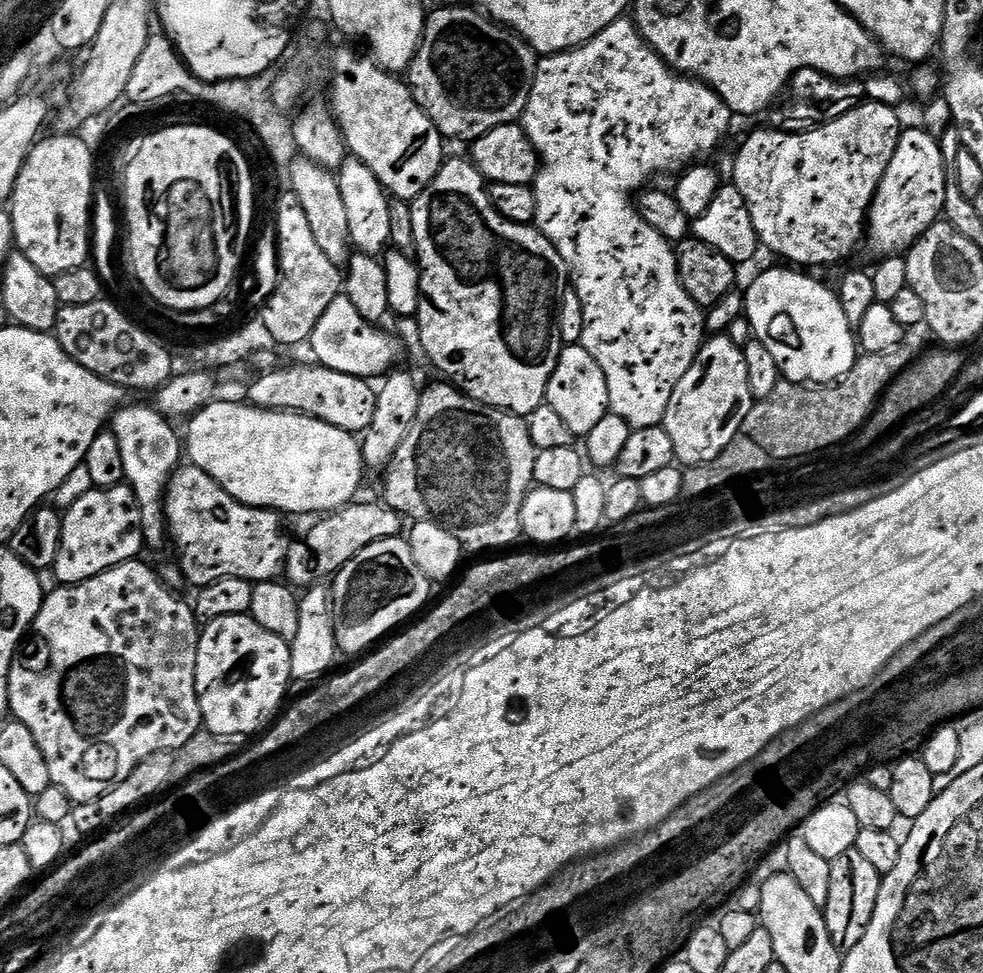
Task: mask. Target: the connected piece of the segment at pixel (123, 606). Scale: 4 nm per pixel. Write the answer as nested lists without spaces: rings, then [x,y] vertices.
[[[140,558],[127,560],[81,584],[53,587],[53,592],[51,589],[51,591],[45,595],[44,604],[40,607],[40,613],[36,616],[36,623],[34,625],[34,636],[36,632],[36,640],[29,639],[27,643],[17,651],[16,656],[12,659],[12,665],[10,666],[10,674],[8,675],[8,711],[14,717],[15,723],[26,726],[26,730],[30,730],[30,734],[34,734],[34,742],[38,742],[38,750],[42,750],[42,758],[46,758],[46,766],[50,766],[50,778],[52,779],[53,785],[62,790],[66,790],[66,794],[72,799],[73,805],[76,806],[90,804],[98,797],[105,796],[110,790],[114,790],[114,786],[126,782],[126,778],[130,778],[130,774],[134,774],[136,767],[146,758],[150,758],[150,754],[158,754],[159,752],[170,752],[174,754],[182,746],[186,746],[186,742],[190,742],[190,738],[194,738],[194,734],[198,734],[202,731],[204,719],[202,718],[202,706],[198,702],[198,690],[196,689],[198,646],[200,645],[200,633],[202,631],[201,625],[198,623],[198,617],[194,611],[193,605],[189,603],[189,601],[187,604],[186,601],[179,600],[179,598],[172,593],[175,591],[164,583],[161,573],[159,571],[155,572],[150,565],[143,564],[142,561],[143,559]]]

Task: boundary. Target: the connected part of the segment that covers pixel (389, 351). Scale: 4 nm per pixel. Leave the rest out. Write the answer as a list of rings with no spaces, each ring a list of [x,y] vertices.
[[[336,296],[334,302],[327,307],[326,313],[319,319],[318,325],[312,331],[308,346],[312,348],[315,361],[324,368],[350,374],[352,377],[362,377],[374,380],[374,377],[387,375],[394,367],[400,351],[399,341],[380,331],[377,325],[372,325],[362,318],[347,296]]]

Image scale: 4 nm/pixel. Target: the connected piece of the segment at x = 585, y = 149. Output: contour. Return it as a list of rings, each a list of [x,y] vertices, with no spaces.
[[[628,18],[615,20],[610,26],[606,26],[606,30],[602,30],[602,34],[598,34],[593,40],[587,40],[580,48],[571,48],[569,52],[557,52],[554,56],[545,56],[536,65],[534,86],[530,90],[530,98],[526,102],[526,110],[522,117],[524,132],[530,143],[533,144],[533,148],[539,156],[539,163],[542,165],[534,181],[536,194],[534,224],[540,229],[540,233],[556,247],[558,254],[562,254],[562,258],[571,269],[570,284],[575,288],[584,311],[584,329],[579,344],[587,352],[594,354],[594,362],[598,362],[598,366],[602,366],[602,374],[606,374],[606,386],[610,390],[608,407],[611,415],[622,417],[633,430],[659,428],[663,425],[670,394],[674,390],[674,386],[678,386],[682,374],[686,374],[686,370],[690,370],[694,358],[700,352],[700,345],[706,339],[706,331],[704,332],[706,312],[694,302],[694,298],[690,298],[690,294],[686,294],[686,290],[682,286],[680,272],[676,268],[677,253],[674,251],[673,245],[665,236],[658,234],[658,230],[654,230],[654,226],[650,226],[642,219],[631,192],[635,193],[637,190],[643,189],[649,183],[647,180],[655,172],[680,174],[693,162],[699,161],[701,158],[708,158],[704,156],[710,155],[719,146],[720,139],[727,134],[732,120],[734,121],[733,112],[729,110],[724,99],[713,88],[708,87],[701,80],[673,72],[668,67],[668,63],[640,35],[640,30],[635,23]]]

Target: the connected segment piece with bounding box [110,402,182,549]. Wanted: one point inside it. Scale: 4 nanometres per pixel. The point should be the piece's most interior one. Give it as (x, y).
(151, 449)

